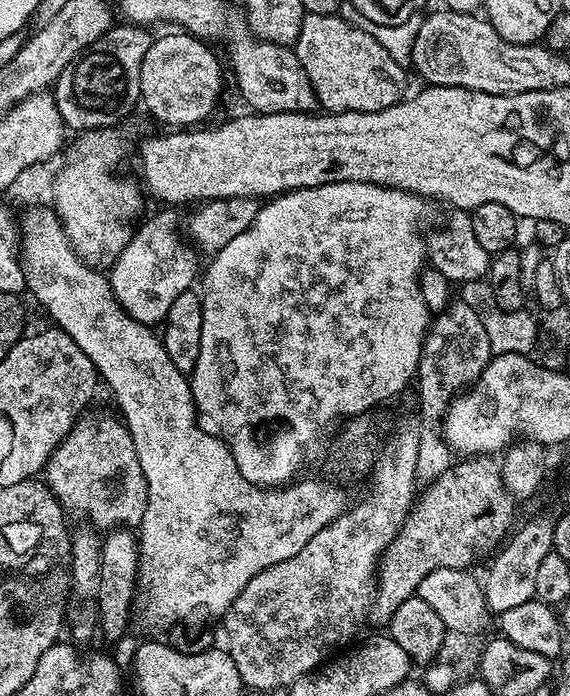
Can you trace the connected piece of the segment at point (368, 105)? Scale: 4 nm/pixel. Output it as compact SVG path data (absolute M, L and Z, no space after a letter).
M340 14L305 15L294 51L310 82L321 109L328 112L377 112L401 99L404 88L402 64L394 59L363 27L355 28Z

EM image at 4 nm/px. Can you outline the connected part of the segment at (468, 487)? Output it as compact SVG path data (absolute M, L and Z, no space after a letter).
M488 454L469 456L461 461L461 464L453 463L424 488L425 492L423 489L415 497L398 534L380 555L378 591L370 616L381 626L391 621L394 610L398 610L402 602L416 595L416 588L430 570L464 568L472 556L487 548L495 549L505 539L504 534L512 524L514 499L503 486L499 463Z

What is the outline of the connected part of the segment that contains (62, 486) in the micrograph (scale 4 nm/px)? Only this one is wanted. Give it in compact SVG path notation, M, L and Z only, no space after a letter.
M90 412L77 419L68 431L68 436L53 450L42 469L42 480L56 496L65 513L72 515L73 512L74 515L81 516L84 519L81 521L87 522L96 530L138 526L146 510L148 487L142 466L138 462L138 450L134 450L134 438L130 438L130 430L124 425L123 419L115 415L103 416L100 412Z

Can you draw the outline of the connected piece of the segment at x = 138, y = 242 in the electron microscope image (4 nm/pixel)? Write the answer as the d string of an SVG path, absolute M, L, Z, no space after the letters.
M164 211L168 212L160 212L157 216L150 217L140 229L137 227L129 235L124 247L120 249L118 255L113 259L117 260L112 264L112 273L107 273L106 276L108 285L112 288L112 293L116 296L116 301L124 312L140 324L149 326L159 325L170 310L174 298L178 298L178 294L189 291L193 287L192 283L195 280L197 283L198 280L198 268L196 272L197 253L185 243L182 236L182 241L180 241L180 236L176 233L176 216L172 213L175 211Z

